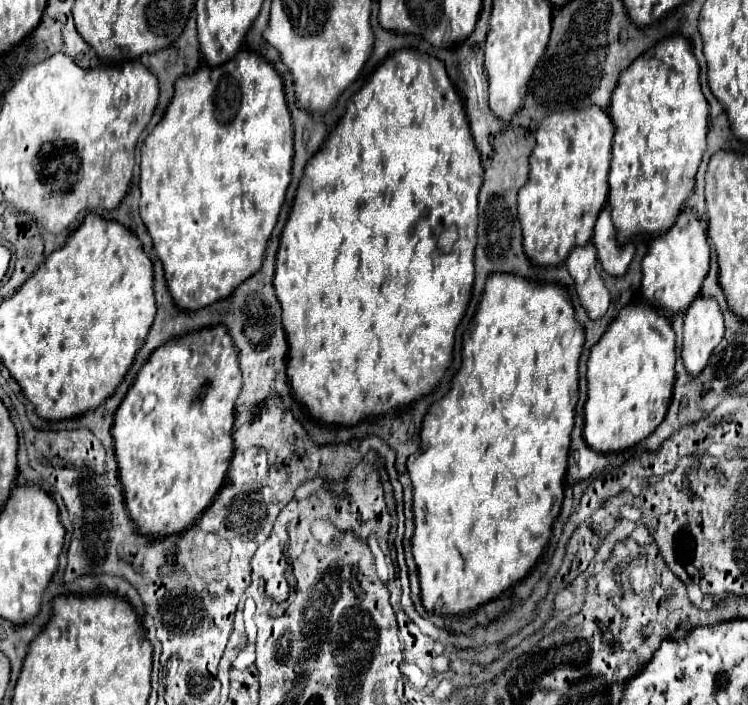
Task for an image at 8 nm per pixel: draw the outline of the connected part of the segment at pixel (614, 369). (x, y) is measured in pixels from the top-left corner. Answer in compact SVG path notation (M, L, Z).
M648 303L624 307L588 359L584 439L596 453L618 453L646 439L668 411L674 387L674 329Z

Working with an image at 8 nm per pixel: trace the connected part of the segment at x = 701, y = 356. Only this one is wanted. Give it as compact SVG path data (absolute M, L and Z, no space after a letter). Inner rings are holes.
M696 297L684 313L682 361L688 375L698 377L708 365L708 357L724 337L724 319L712 297Z

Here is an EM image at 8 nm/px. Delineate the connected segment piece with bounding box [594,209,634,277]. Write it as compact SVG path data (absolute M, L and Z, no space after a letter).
M604 209L596 221L594 245L596 245L596 253L600 257L600 265L608 275L622 277L628 271L630 261L634 257L634 245L618 247L616 229L610 221L608 209Z

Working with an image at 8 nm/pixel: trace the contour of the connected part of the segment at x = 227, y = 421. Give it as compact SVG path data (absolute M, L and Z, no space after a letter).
M222 325L204 329L198 335L176 337L158 347L138 371L136 381L128 389L114 417L112 437L118 479L122 483L128 515L140 535L168 537L192 527L222 487L232 459L234 403L242 387L238 351Z

